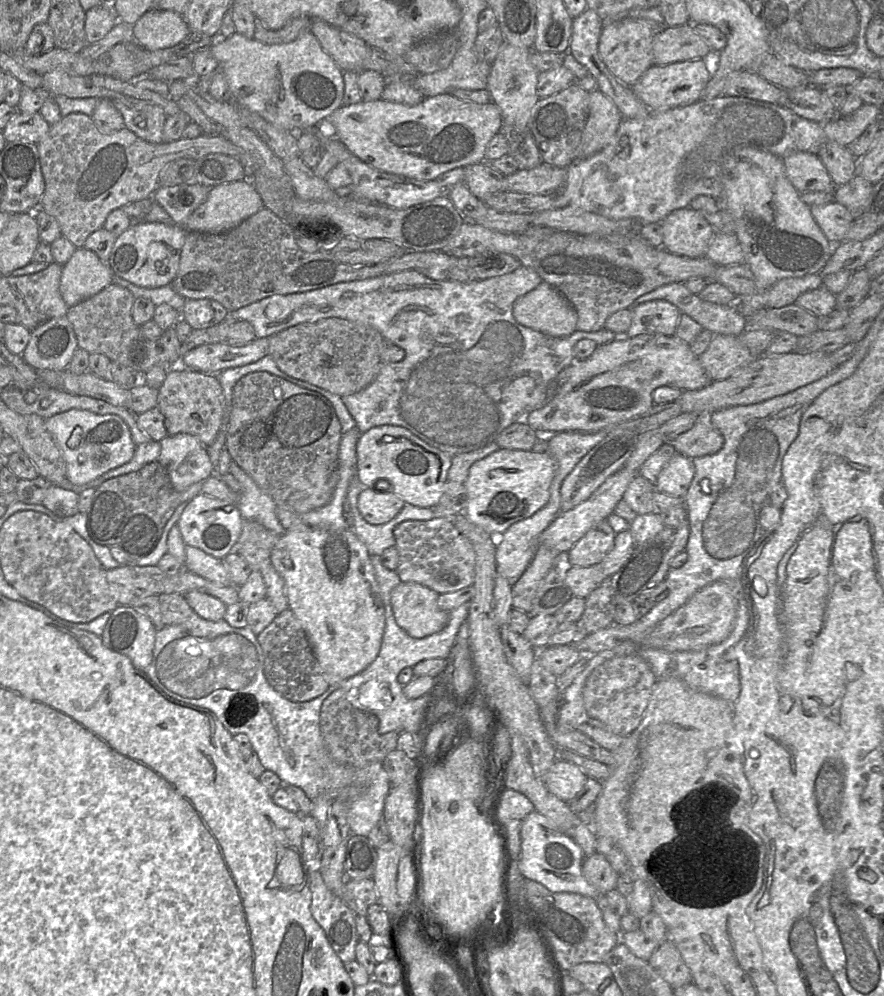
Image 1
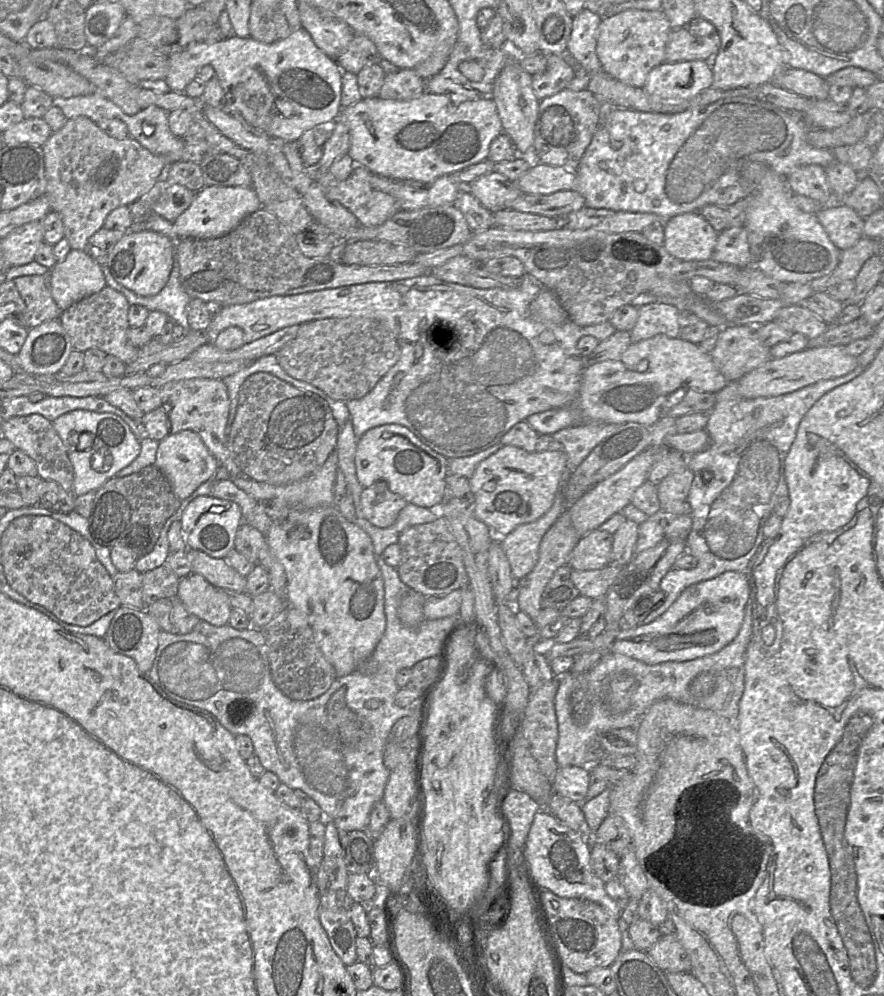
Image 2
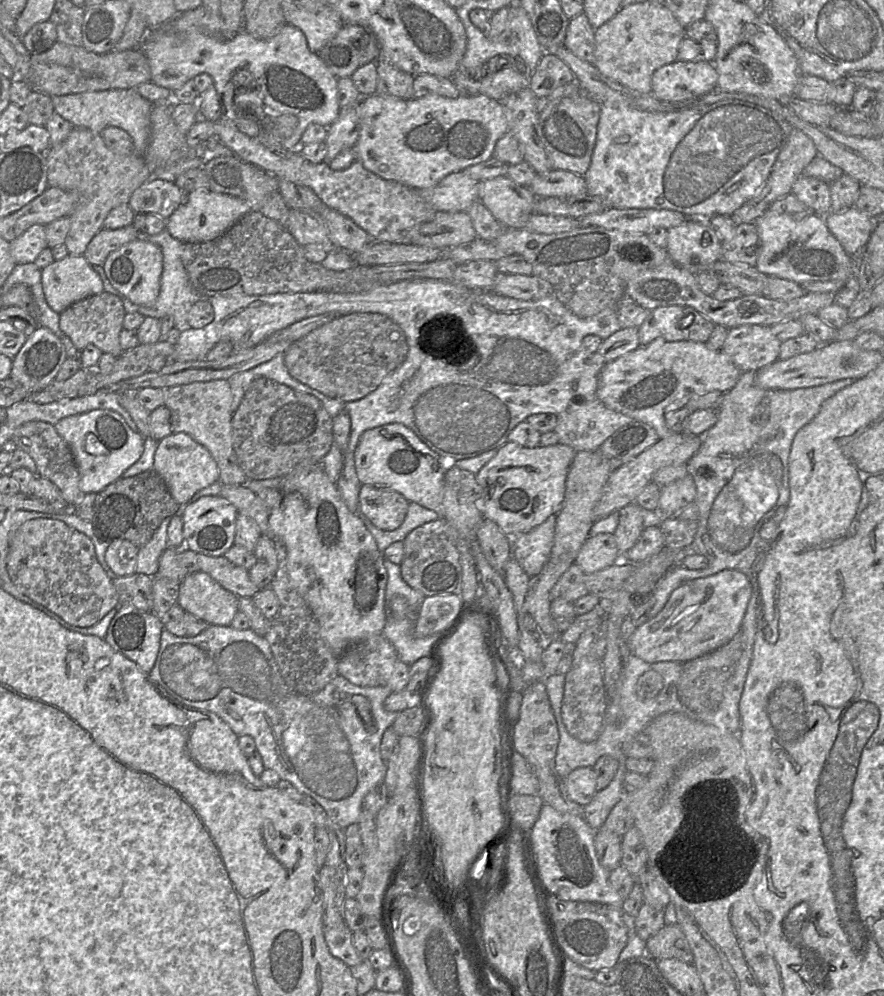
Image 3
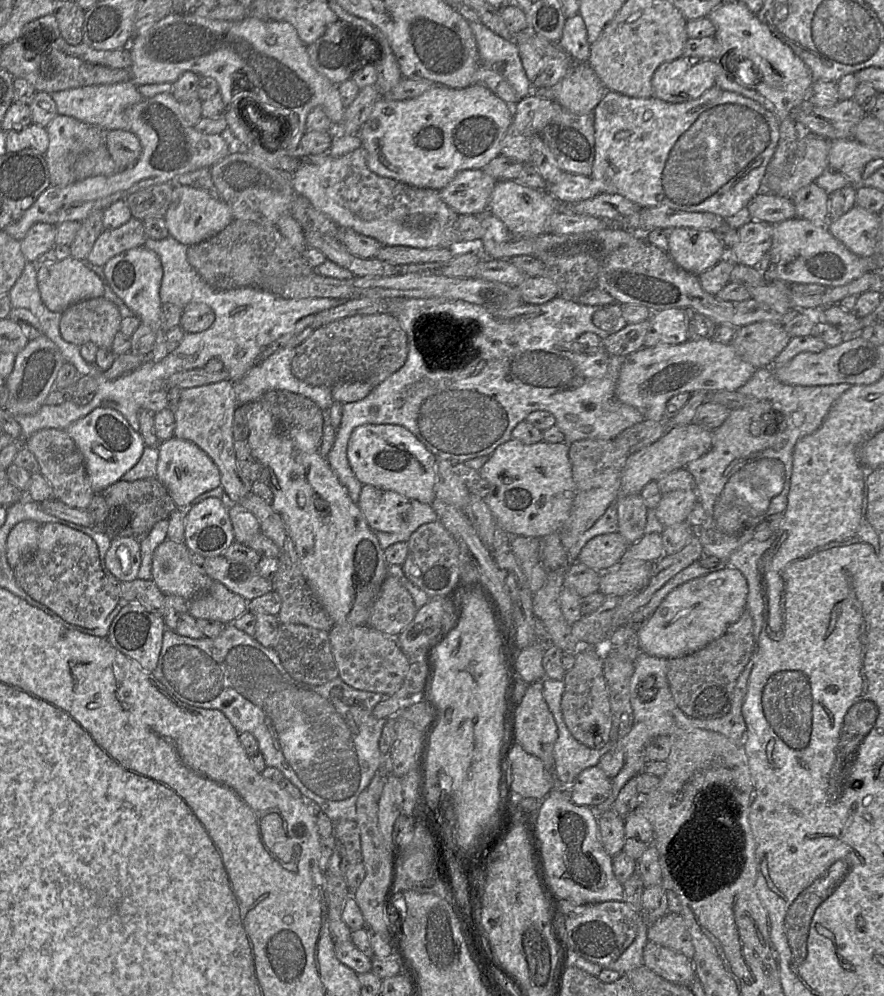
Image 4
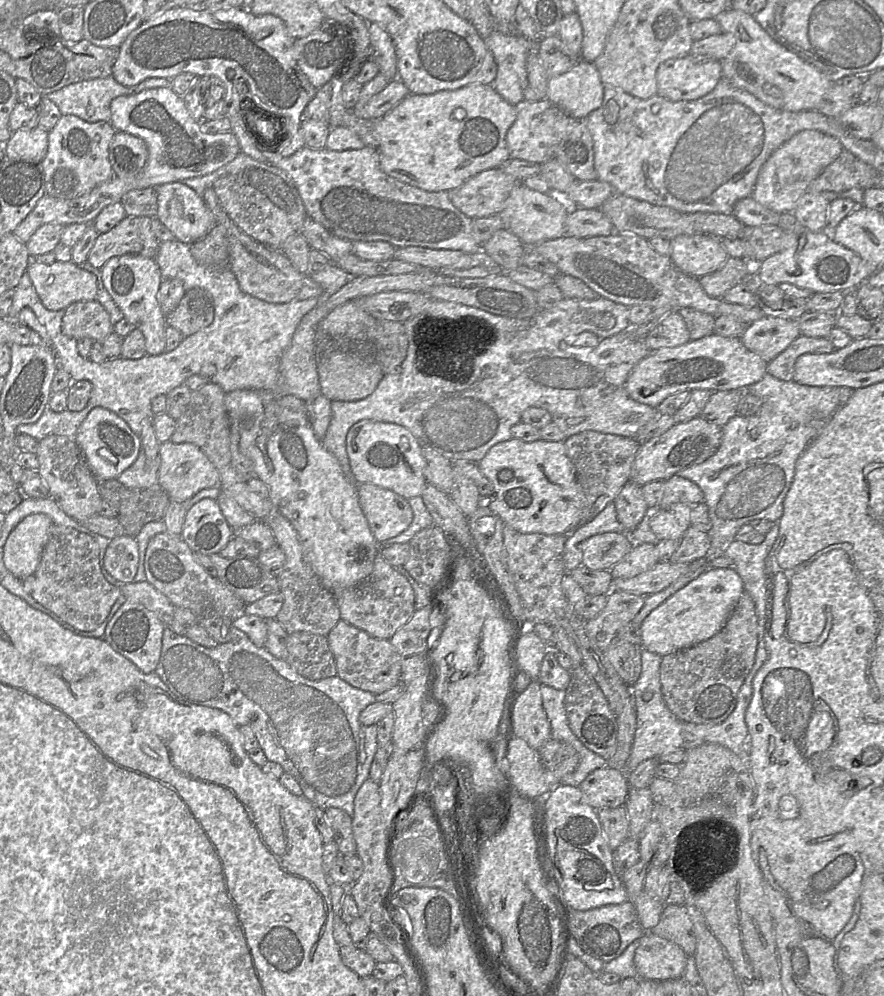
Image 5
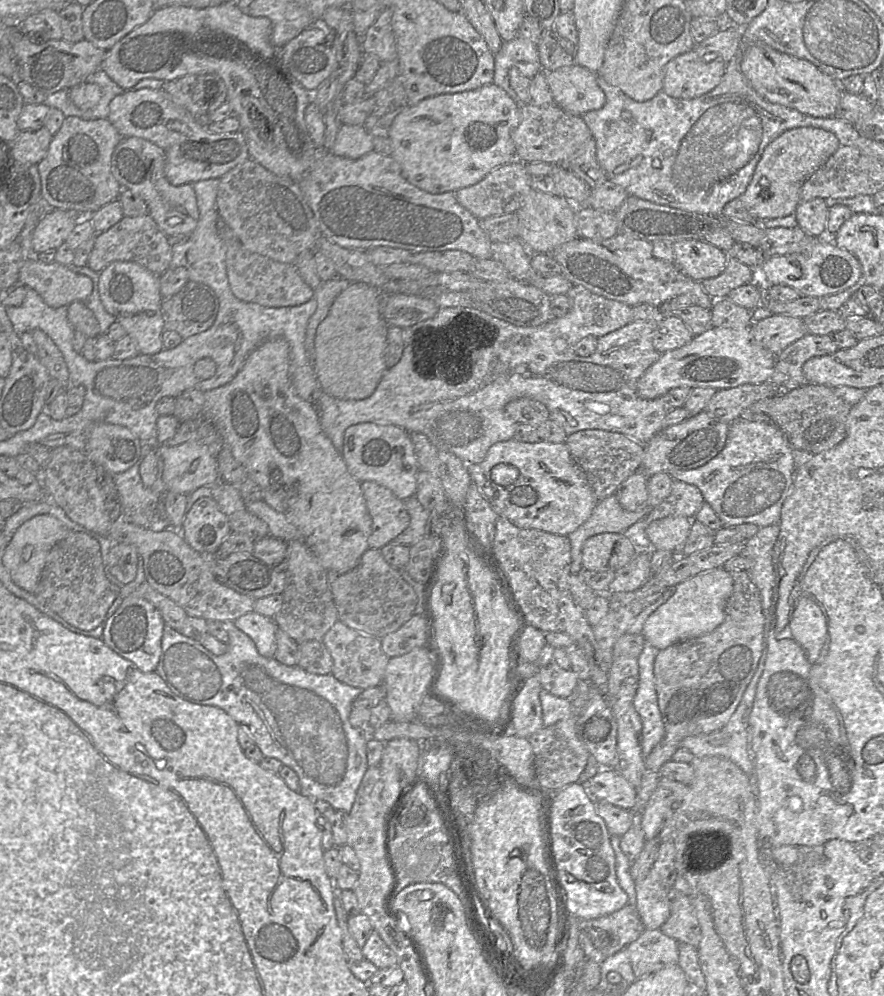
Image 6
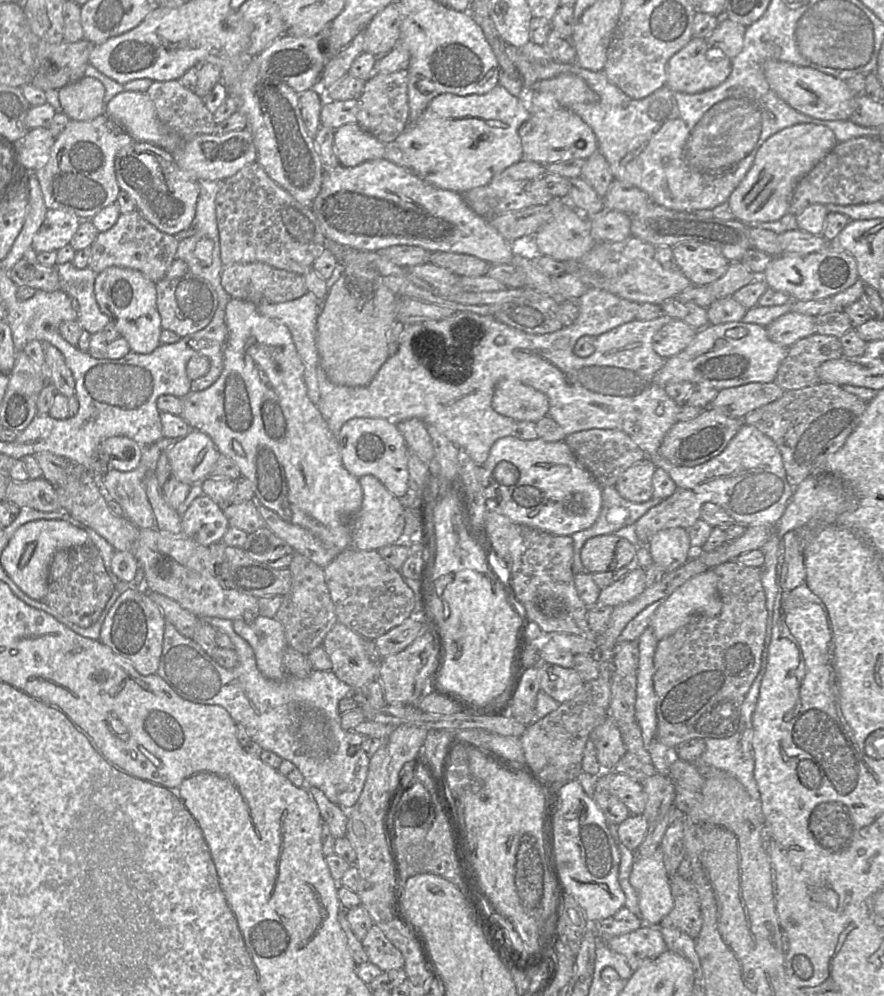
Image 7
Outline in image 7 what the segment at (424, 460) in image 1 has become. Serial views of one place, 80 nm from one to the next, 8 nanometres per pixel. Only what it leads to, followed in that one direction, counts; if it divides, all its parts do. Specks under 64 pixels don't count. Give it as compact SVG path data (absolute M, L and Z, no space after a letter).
M352 418L341 427L337 440L344 467L353 476L373 475L396 497L408 490L408 447L396 426L384 418Z

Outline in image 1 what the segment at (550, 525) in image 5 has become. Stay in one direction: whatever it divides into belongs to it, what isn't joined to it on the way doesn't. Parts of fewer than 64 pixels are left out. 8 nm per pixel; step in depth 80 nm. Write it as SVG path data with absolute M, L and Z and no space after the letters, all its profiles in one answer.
M500 448L475 462L463 483L467 493L464 514L493 536L500 536L512 524L524 520L549 500L549 487L556 472L556 461L548 453Z

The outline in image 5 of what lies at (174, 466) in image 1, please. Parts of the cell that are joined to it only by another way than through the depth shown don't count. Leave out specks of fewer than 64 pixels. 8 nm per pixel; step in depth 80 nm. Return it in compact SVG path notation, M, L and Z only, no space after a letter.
M169 440L160 444L159 452L158 484L171 501L183 503L202 489L219 486L218 470L205 453L193 443L176 444Z

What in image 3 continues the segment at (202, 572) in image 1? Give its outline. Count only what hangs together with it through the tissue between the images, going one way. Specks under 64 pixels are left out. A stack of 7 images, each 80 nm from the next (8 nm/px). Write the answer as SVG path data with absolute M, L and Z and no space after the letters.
M197 553L197 560L201 572L207 573L238 597L253 597L259 591L251 582L248 569L230 562L224 556Z

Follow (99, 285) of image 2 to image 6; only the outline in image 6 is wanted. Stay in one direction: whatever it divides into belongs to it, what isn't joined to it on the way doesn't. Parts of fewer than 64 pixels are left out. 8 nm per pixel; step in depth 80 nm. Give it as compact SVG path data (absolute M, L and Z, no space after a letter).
M25 259L17 284L36 290L50 307L68 306L74 301L85 300L93 290L88 276L73 272L56 261L45 264L39 260Z

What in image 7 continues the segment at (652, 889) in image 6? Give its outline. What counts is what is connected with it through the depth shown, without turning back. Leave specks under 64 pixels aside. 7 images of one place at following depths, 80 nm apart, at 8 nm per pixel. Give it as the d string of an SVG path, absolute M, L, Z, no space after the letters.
M660 847L649 857L635 858L629 882L638 897L642 925L658 926L673 908L670 879Z

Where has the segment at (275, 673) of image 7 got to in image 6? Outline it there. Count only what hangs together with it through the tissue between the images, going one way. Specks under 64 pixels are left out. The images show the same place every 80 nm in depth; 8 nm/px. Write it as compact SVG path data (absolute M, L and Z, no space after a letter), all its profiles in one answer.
M250 612L233 622L239 630L253 640L260 655L266 658L274 658L278 626L273 618Z

